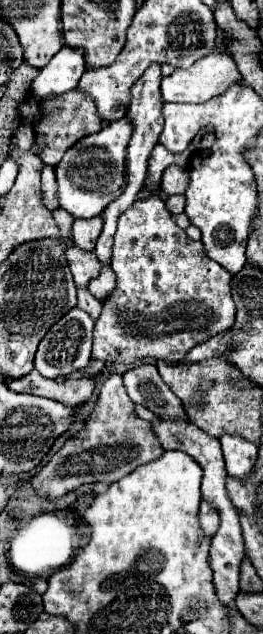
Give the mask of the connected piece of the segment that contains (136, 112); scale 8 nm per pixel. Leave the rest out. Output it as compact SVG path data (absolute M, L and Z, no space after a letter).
M153 62L145 70L145 74L131 86L131 104L127 108L127 116L131 118L133 132L131 132L131 140L127 144L127 184L125 184L123 194L119 198L115 198L113 202L109 202L105 212L103 212L103 230L101 230L101 236L97 238L97 244L95 244L95 254L101 260L101 264L103 262L109 264L109 260L111 260L111 248L113 248L113 236L115 236L117 220L137 200L137 194L143 190L143 184L145 184L145 178L147 178L149 154L157 146L157 138L163 130L163 116L161 116L163 100L161 100L161 94L159 94L159 82L161 82L161 64Z

